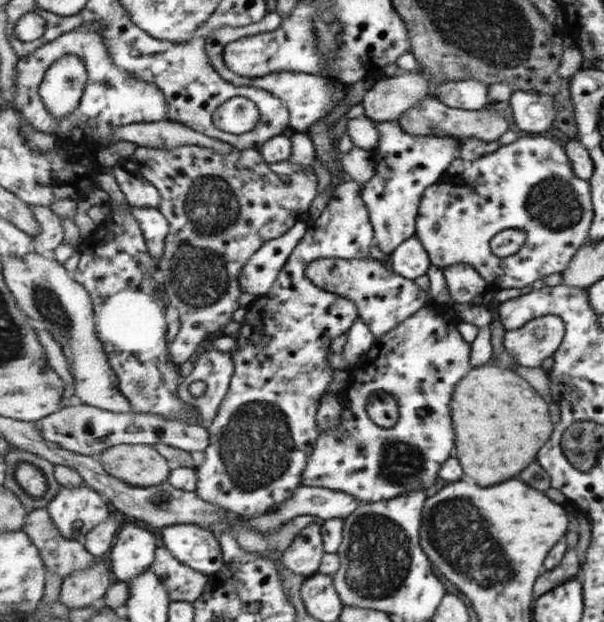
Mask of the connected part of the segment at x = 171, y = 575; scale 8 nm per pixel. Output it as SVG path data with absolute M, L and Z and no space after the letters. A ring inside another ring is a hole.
M166 546L155 551L155 561L150 569L163 581L172 602L194 603L208 587L208 576L176 559Z

